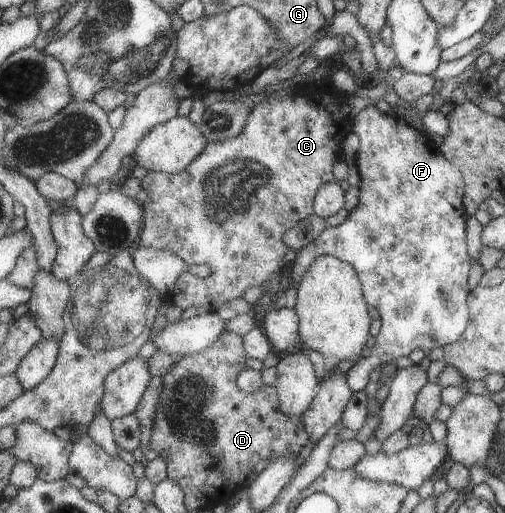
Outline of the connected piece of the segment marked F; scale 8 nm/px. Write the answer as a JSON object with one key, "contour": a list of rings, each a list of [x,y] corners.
{"contour":[[[374,104],[368,105],[354,117],[354,127],[351,127],[351,132],[357,135],[359,139],[357,154],[354,157],[357,172],[359,173],[359,201],[357,201],[357,207],[348,213],[343,223],[334,228],[328,226],[315,241],[311,241],[309,245],[302,248],[295,256],[292,263],[292,285],[297,289],[297,285],[301,282],[301,279],[305,277],[307,271],[311,270],[311,263],[315,263],[315,259],[318,259],[319,255],[337,257],[344,263],[349,263],[354,268],[360,287],[362,288],[362,295],[365,297],[366,305],[375,308],[379,312],[380,318],[380,328],[373,334],[375,341],[370,348],[371,355],[360,358],[346,373],[346,381],[350,385],[351,392],[357,392],[362,391],[365,385],[367,385],[369,381],[368,375],[371,370],[375,370],[383,364],[393,362],[398,357],[408,356],[414,349],[419,348],[426,354],[437,347],[446,346],[461,338],[463,331],[466,330],[467,307],[469,306],[465,305],[465,295],[467,295],[465,281],[467,281],[467,271],[469,271],[469,257],[467,257],[467,251],[465,251],[465,211],[463,211],[465,185],[462,181],[462,175],[454,164],[449,163],[445,159],[441,152],[437,153],[437,146],[433,145],[434,142],[429,141],[424,133],[419,133],[419,131],[407,127],[400,117],[396,115],[390,117],[389,115],[380,113],[374,107]]]}

